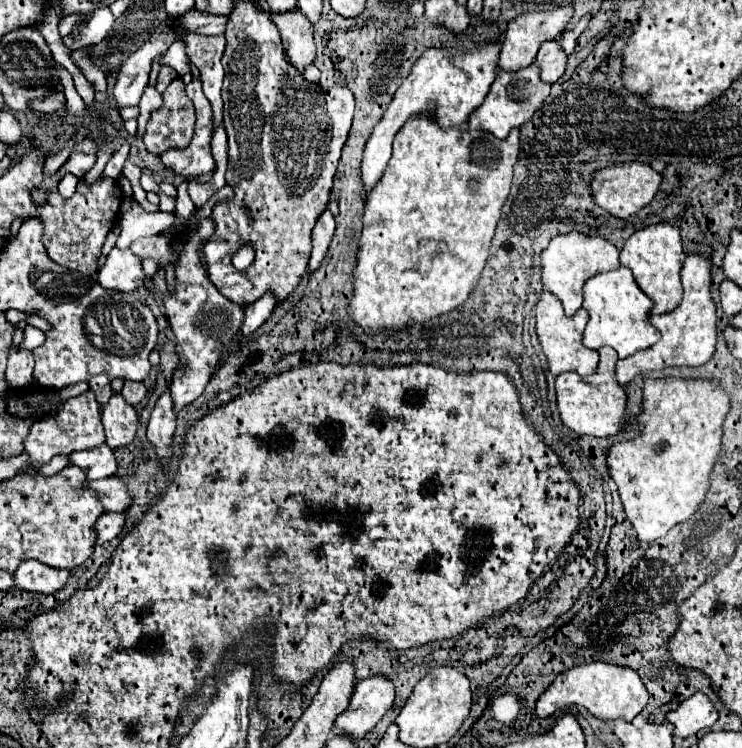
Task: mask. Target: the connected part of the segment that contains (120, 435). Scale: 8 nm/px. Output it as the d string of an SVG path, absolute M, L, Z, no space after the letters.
M112 396L108 406L102 408L102 424L106 430L106 444L112 450L124 448L136 438L136 408L128 404L122 396Z

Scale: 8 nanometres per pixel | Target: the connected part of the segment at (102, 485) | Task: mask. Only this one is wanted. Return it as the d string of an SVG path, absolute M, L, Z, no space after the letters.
M118 476L88 482L88 486L92 486L92 490L100 494L100 498L104 498L104 506L108 506L108 512L124 512L134 502L134 494L128 490L126 482Z

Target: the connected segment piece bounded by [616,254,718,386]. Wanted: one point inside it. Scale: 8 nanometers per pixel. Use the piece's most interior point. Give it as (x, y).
(688, 338)

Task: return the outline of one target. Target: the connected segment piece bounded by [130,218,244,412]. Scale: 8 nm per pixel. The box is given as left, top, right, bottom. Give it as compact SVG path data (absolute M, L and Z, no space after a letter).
M204 218L200 222L200 228L190 238L188 238L188 232L180 234L182 242L176 248L176 292L174 294L168 292L166 280L164 280L164 268L168 264L168 258L172 256L172 238L158 234L158 236L150 236L150 238L140 238L130 244L130 250L134 254L138 254L140 258L154 258L154 260L162 262L162 270L154 276L154 288L158 292L162 292L164 306L166 306L166 312L170 318L172 332L176 336L178 350L186 358L184 368L176 370L174 382L170 386L174 412L180 412L184 406L194 402L204 392L210 376L216 370L218 356L222 354L222 348L224 348L222 342L230 342L234 338L234 334L240 330L242 320L244 320L244 308L232 306L232 302L228 302L224 296L220 296L216 286L212 286L210 278L204 274L204 266L198 260L200 242L206 242L206 238L210 238L210 234L212 234L210 218Z

